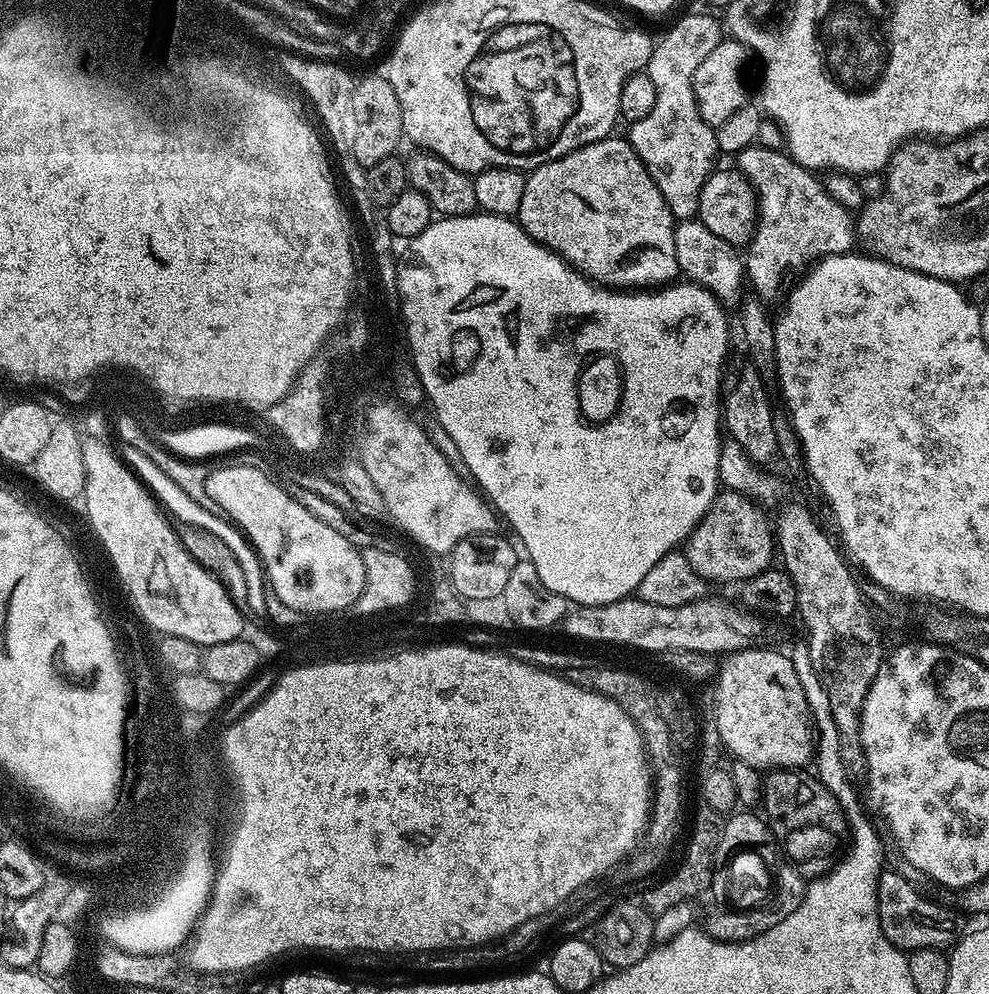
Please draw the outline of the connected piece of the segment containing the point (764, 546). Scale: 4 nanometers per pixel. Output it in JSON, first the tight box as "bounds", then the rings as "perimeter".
{"bounds":[682,490,774,584],"perimeter":[[[727,490],[717,491],[716,498],[712,501],[712,507],[696,523],[696,528],[688,535],[682,548],[682,553],[701,580],[704,582],[717,580],[720,584],[732,584],[735,580],[743,582],[754,578],[759,572],[765,572],[769,568],[774,560],[774,528],[769,517],[768,520],[764,517],[764,512],[765,509],[761,505],[755,504],[754,501],[742,494]]]}

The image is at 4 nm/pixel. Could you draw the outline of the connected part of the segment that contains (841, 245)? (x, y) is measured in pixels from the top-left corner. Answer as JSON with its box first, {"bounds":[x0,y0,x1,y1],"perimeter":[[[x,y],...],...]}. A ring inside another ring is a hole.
{"bounds":[737,144,855,302],"perimeter":[[[755,144],[737,153],[737,167],[751,182],[757,194],[757,222],[755,234],[747,245],[744,254],[745,279],[753,288],[755,297],[762,302],[769,302],[780,290],[788,275],[801,272],[810,265],[827,256],[845,255],[855,243],[854,222],[849,209],[834,202],[829,197],[820,178],[813,171],[802,167],[796,160],[783,151],[766,148]]]}

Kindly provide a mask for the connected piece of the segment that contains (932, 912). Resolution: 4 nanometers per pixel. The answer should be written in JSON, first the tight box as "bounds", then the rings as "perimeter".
{"bounds":[876,870,957,949],"perimeter":[[[894,870],[881,871],[877,876],[876,909],[880,919],[880,934],[898,949],[947,949],[957,939],[956,920],[940,904],[916,893],[917,889]]]}

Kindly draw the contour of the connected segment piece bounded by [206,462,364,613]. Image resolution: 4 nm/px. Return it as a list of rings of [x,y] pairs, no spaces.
[[[228,462],[225,468],[216,466],[211,469],[206,478],[206,493],[226,510],[227,519],[247,537],[263,564],[267,587],[280,596],[286,607],[305,613],[308,610],[340,608],[340,604],[348,604],[348,600],[362,594],[364,589],[364,564],[356,561],[356,551],[348,548],[337,529],[325,527],[316,512],[314,514],[310,509],[303,508],[282,485],[254,466],[234,466]]]

